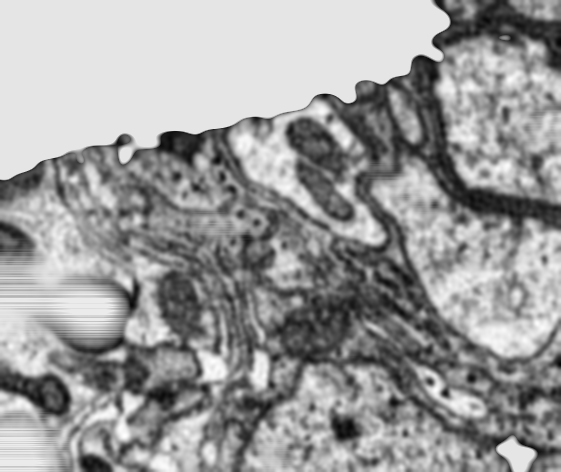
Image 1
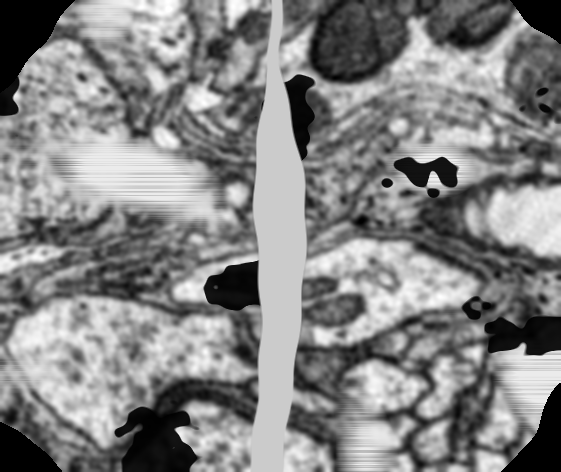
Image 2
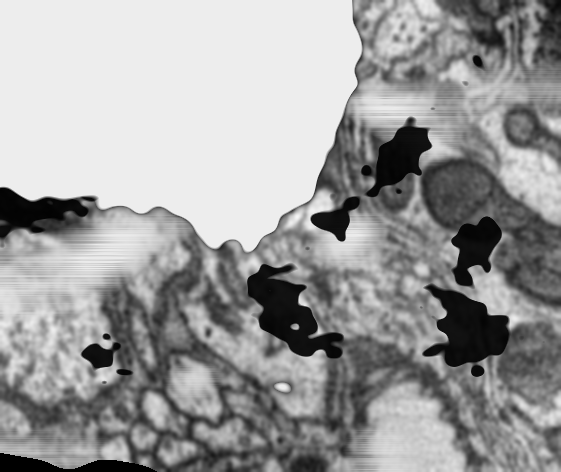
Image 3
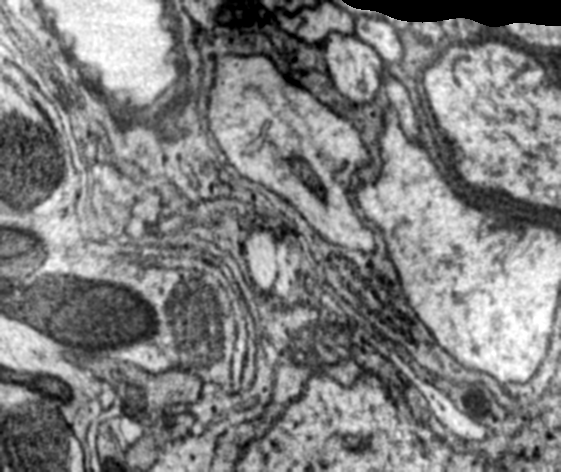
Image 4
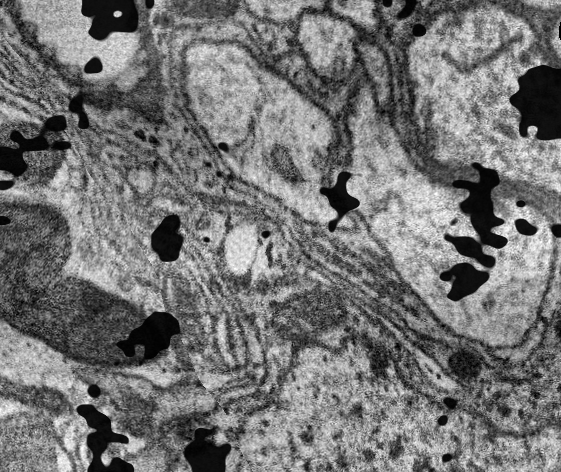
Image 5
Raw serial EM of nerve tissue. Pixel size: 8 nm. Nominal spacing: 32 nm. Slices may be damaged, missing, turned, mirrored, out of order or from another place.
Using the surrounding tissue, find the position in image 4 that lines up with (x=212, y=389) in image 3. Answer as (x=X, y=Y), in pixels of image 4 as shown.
(x=336, y=72)

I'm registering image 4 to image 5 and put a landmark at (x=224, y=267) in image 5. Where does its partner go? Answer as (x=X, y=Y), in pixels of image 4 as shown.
(x=250, y=277)

